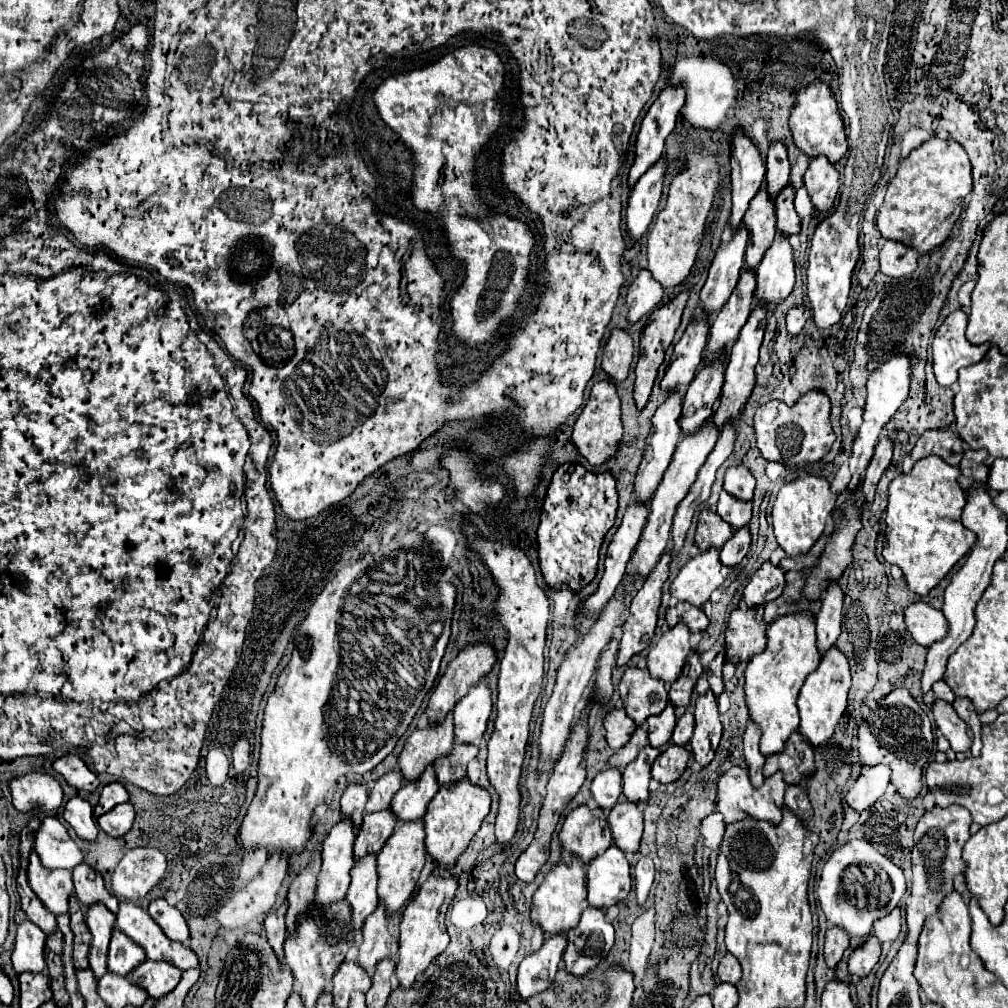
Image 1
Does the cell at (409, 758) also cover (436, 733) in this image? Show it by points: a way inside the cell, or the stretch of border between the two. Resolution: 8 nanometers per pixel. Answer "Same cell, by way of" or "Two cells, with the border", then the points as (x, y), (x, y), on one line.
Same cell, by way of (426, 748)

